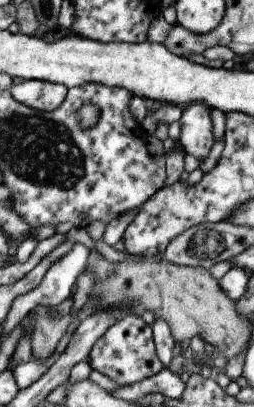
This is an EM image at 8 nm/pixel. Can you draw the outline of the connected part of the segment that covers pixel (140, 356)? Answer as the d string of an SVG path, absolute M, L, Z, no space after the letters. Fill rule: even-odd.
M127 313L97 339L87 357L88 365L107 376L118 387L130 386L160 372L164 365L157 357L152 340L152 326L138 313Z

